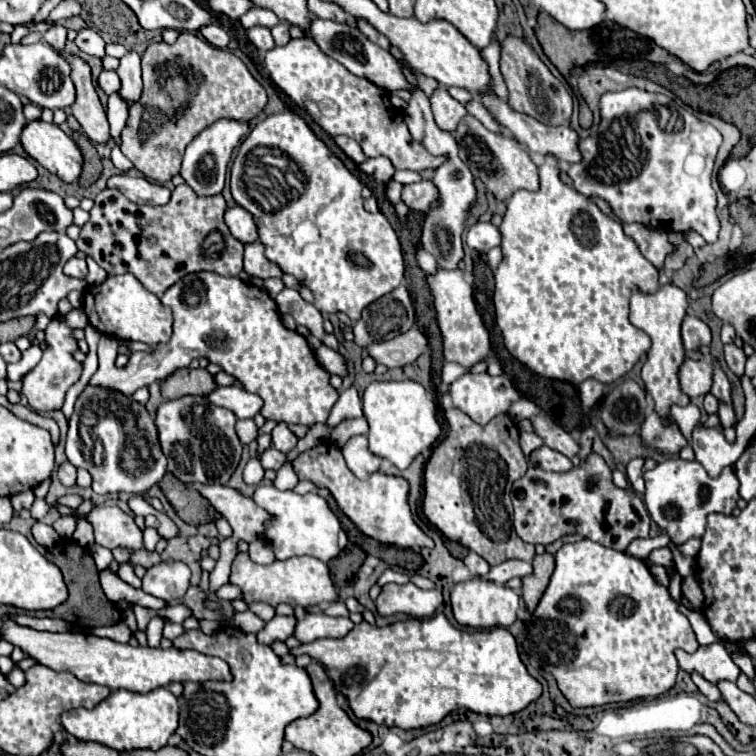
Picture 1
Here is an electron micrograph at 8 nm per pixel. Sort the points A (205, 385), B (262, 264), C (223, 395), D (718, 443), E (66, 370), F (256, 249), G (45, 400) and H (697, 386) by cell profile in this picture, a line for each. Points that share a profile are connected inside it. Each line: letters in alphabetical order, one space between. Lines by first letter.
A
B F
C
D
E G
H

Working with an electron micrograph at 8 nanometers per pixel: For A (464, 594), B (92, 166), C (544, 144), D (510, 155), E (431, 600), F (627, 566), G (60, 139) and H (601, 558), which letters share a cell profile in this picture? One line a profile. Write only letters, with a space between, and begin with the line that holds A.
A
B
C
D
E
F H
G

